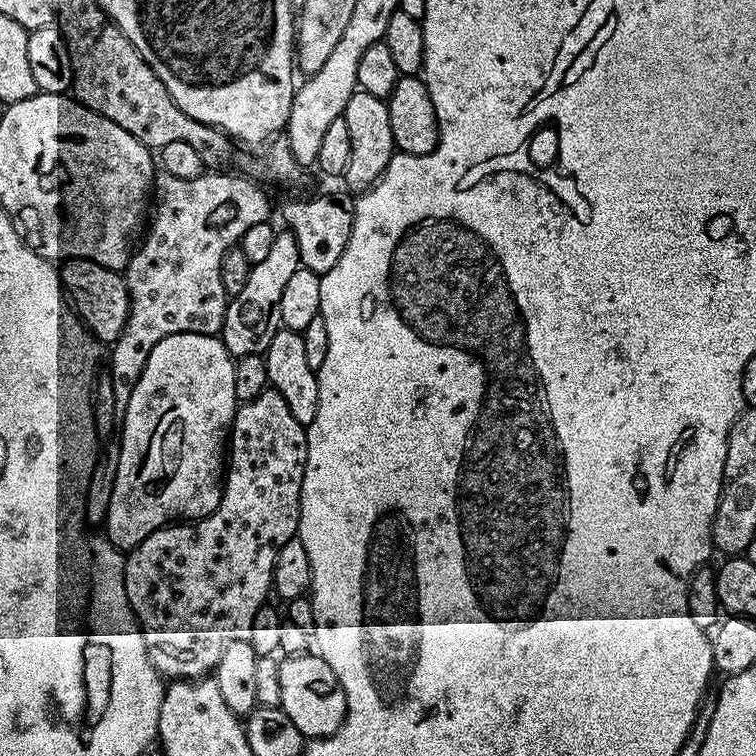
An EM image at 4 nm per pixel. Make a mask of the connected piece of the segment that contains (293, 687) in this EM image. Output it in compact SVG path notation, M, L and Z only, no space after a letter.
M288 654L280 660L278 678L282 685L280 707L305 738L333 736L348 713L346 694L330 666L319 654Z

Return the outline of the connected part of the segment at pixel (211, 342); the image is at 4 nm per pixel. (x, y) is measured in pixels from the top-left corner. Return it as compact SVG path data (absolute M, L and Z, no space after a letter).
M183 332L162 338L162 342L154 346L134 386L134 394L130 394L130 402L122 410L122 427L118 432L118 474L114 478L114 495L110 498L106 521L106 536L114 547L134 549L159 528L173 522L205 520L218 510L224 493L226 445L237 407L234 358L219 335L199 336Z

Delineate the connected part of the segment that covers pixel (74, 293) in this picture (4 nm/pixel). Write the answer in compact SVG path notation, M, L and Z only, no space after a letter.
M69 260L59 269L59 273L60 283L84 321L85 328L101 345L115 344L130 314L130 298L123 275L117 269L98 266L98 262L89 260Z

